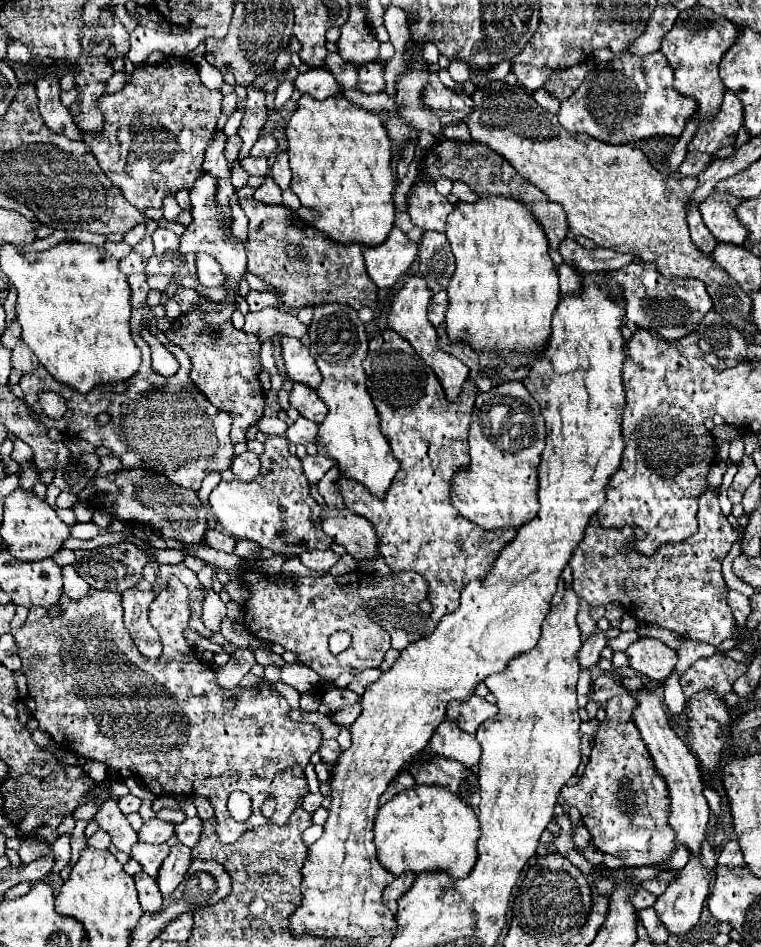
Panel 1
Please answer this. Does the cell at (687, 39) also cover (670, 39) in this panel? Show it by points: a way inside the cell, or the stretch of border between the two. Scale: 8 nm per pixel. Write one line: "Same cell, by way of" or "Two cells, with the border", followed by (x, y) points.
Same cell, by way of (681, 33)

